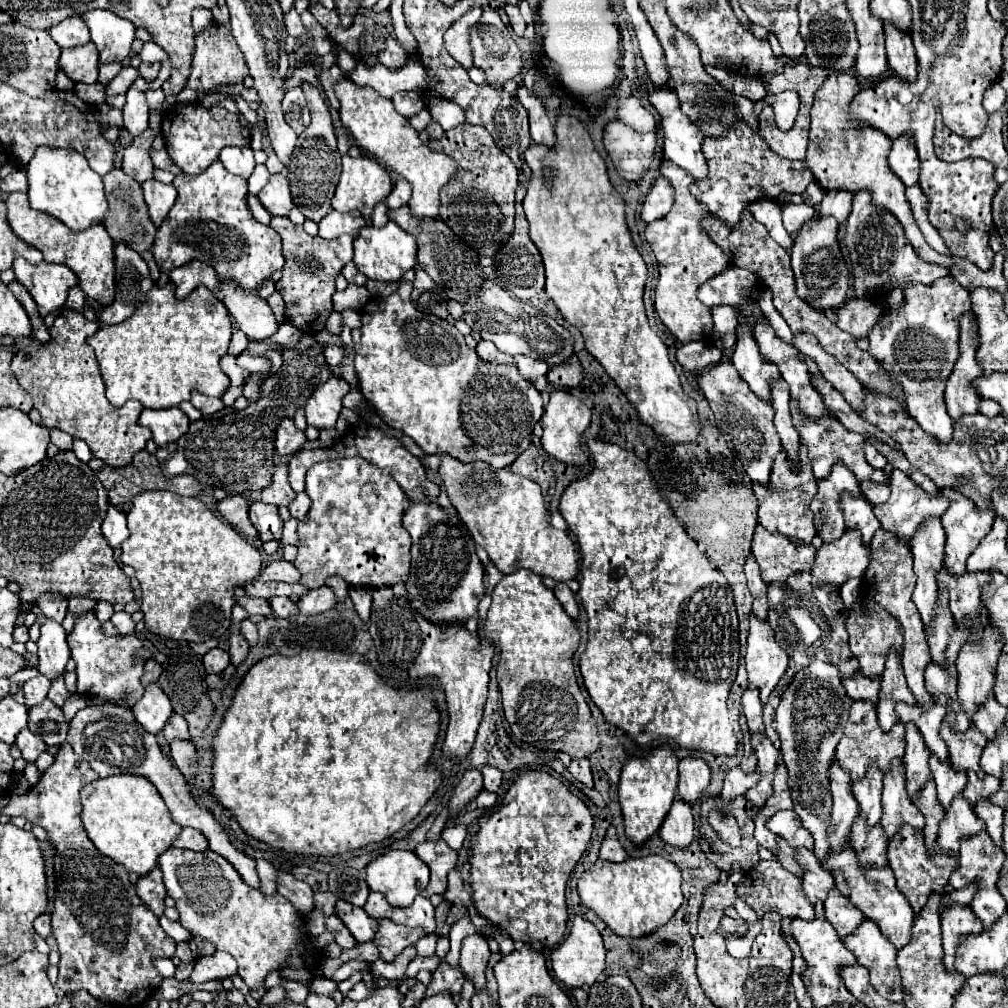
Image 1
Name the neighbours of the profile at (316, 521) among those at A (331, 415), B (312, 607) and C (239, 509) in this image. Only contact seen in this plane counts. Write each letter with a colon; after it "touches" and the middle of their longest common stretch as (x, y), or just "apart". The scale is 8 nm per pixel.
A: apart
B: touches (317, 587)
C: apart

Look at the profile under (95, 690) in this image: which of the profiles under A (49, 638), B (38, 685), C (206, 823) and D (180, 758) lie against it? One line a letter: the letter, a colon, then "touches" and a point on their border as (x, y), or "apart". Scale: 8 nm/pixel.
A: touches (68, 646)
B: apart
C: touches (116, 704)
D: apart

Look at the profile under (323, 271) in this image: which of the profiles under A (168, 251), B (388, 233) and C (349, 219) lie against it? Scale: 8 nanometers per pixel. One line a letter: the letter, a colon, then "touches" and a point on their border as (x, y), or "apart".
A: touches (280, 244)
B: touches (352, 249)
C: touches (336, 236)

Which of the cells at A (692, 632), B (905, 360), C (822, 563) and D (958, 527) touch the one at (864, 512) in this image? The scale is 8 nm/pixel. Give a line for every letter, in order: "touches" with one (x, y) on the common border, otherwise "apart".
A: apart
B: apart
C: touches (860, 536)
D: apart

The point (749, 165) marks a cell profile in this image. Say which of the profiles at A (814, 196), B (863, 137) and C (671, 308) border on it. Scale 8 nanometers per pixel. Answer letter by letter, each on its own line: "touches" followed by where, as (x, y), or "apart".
A: touches (806, 186)
B: touches (809, 169)
C: touches (697, 199)

